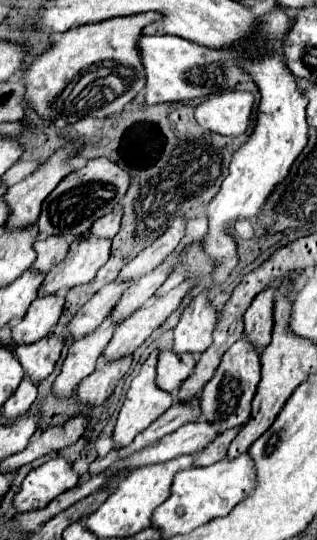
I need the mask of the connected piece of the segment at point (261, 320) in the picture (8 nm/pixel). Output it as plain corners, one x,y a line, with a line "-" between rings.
264,288
256,300
252,300
250,308
244,314
244,336
258,348
266,348
272,336
272,302
274,288

